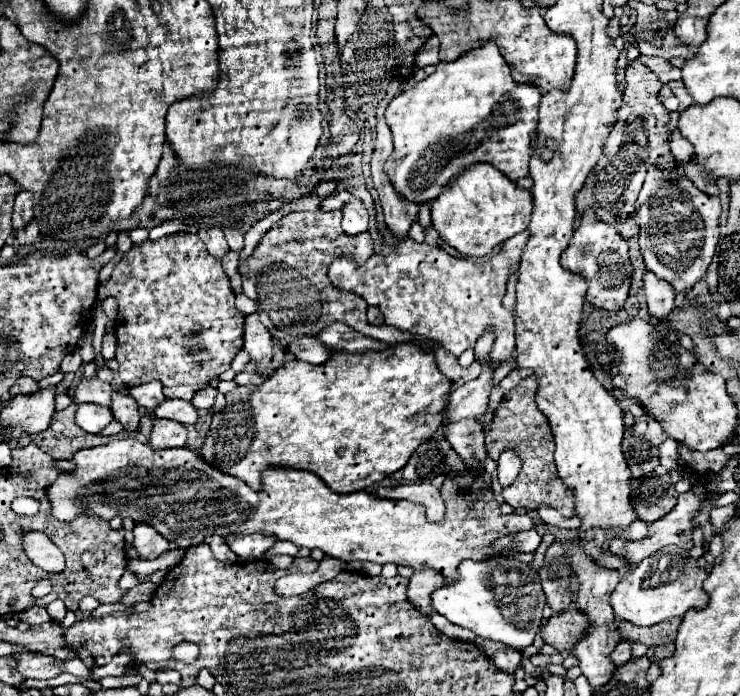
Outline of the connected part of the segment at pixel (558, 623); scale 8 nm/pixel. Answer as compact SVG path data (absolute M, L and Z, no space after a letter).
M578 608L556 614L546 622L546 626L542 626L544 642L554 646L558 652L572 650L572 644L576 644L576 640L584 636L584 628L588 628L586 624L588 618Z

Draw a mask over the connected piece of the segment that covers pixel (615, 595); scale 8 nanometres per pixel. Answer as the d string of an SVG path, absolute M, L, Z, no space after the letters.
M668 546L636 564L632 572L624 574L610 596L610 604L614 608L616 620L626 620L636 626L652 626L674 616L684 616L690 608L706 608L708 594L702 588L706 578L708 572L700 568L686 550Z

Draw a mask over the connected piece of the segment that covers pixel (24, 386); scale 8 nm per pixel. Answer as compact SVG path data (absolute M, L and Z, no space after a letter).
M22 376L20 380L16 380L16 384L10 388L10 394L34 394L38 392L38 382L36 380L28 380L26 376Z

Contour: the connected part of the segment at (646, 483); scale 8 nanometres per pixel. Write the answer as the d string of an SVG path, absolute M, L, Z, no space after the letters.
M644 476L632 480L632 506L640 520L654 522L666 516L676 506L678 492L670 482L670 476Z

